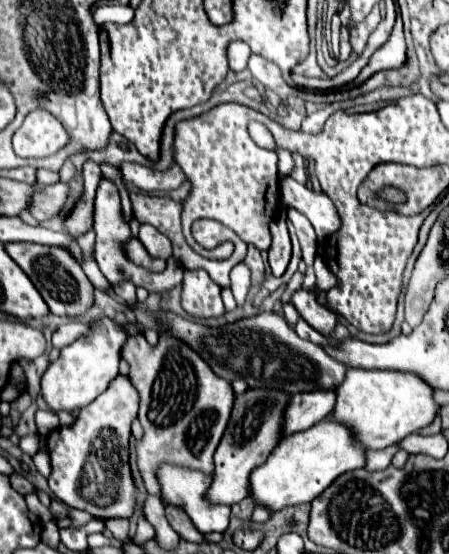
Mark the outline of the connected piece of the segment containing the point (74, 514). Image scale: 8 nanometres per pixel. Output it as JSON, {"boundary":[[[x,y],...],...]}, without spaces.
{"boundary":[[[70,509],[68,512],[68,516],[72,520],[71,526],[73,527],[80,527],[87,524],[92,519],[97,519],[88,512],[79,509]]]}

